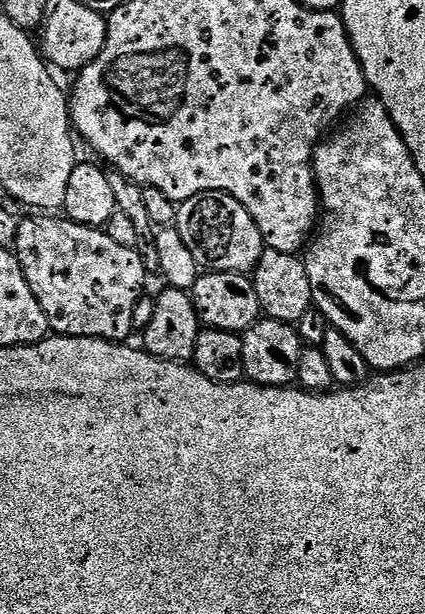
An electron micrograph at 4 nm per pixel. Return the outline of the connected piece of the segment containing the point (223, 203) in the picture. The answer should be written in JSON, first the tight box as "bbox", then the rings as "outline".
{"bbox":[175,193,267,274],"outline":[[[200,193],[180,202],[177,205],[175,228],[179,231],[179,235],[183,235],[183,243],[187,243],[187,251],[195,255],[195,263],[198,267],[214,273],[252,274],[253,268],[261,258],[261,252],[267,247],[247,207],[243,207],[243,203],[239,203],[239,199],[235,199],[230,193]]]}

